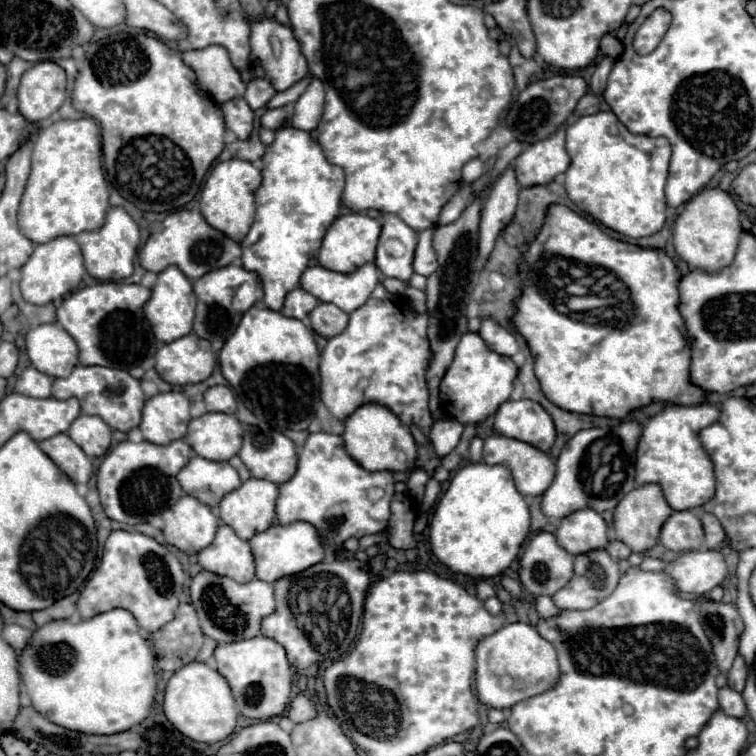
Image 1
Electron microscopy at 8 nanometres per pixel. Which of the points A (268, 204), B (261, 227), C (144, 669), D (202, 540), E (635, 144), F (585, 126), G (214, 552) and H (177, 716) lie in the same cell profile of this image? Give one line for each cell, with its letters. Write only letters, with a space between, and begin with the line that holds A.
A B
C
D
E F
G
H

